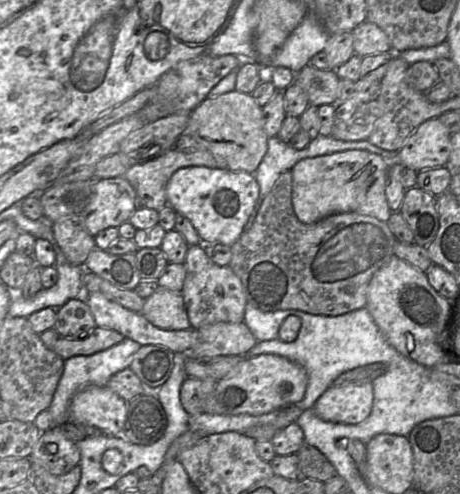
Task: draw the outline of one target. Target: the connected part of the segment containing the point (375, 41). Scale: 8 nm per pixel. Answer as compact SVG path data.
M366 20L353 30L353 49L360 57L392 51L387 34Z

